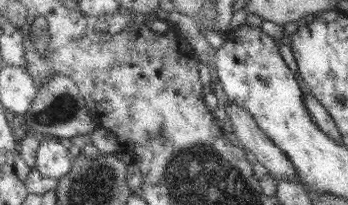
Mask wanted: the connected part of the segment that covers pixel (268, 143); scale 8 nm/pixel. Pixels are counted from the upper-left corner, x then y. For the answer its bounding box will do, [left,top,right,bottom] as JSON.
[224,102,302,186]

